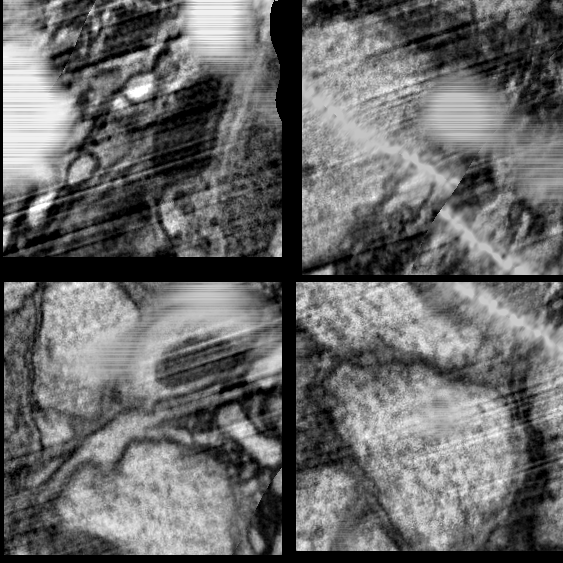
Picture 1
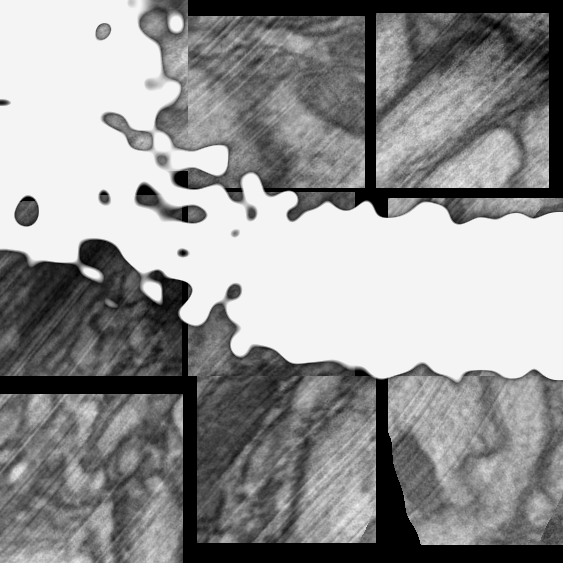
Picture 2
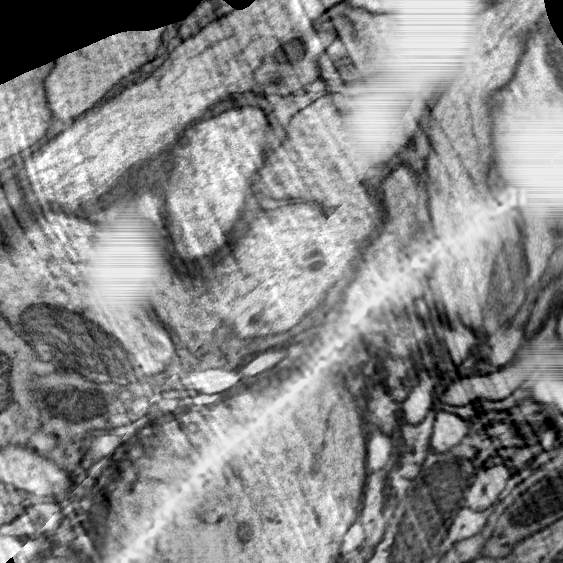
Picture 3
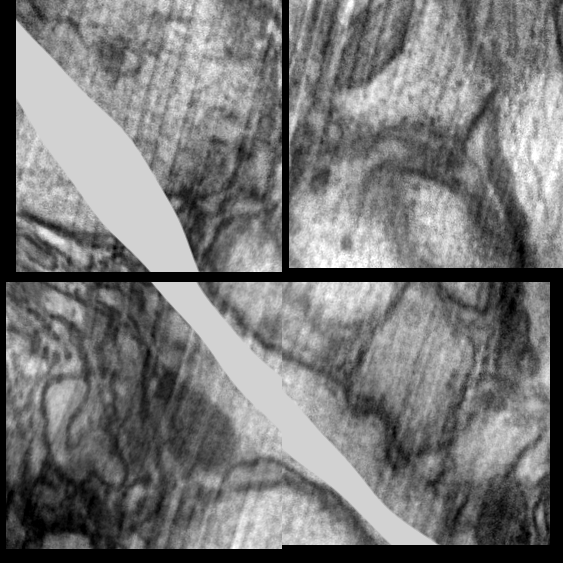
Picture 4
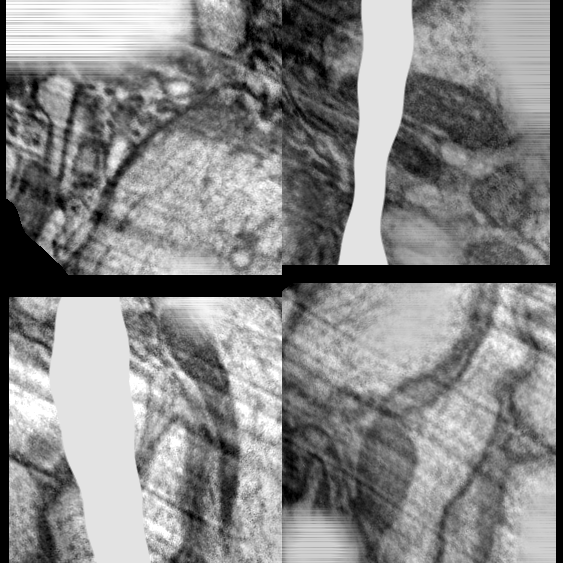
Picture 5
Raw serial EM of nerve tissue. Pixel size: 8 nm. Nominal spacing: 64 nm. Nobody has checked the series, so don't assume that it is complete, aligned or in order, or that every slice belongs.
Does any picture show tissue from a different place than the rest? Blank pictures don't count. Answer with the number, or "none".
none

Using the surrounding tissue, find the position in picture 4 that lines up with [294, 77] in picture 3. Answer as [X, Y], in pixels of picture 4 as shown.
[505, 354]

